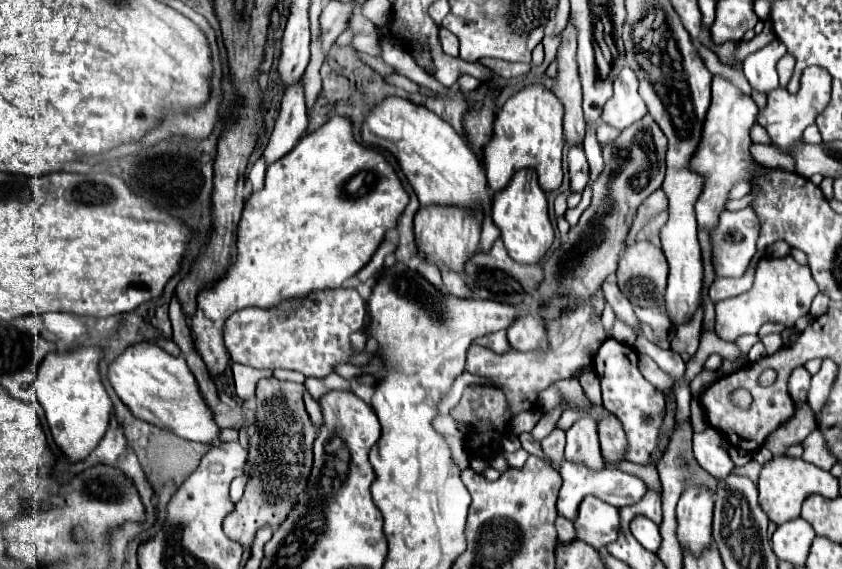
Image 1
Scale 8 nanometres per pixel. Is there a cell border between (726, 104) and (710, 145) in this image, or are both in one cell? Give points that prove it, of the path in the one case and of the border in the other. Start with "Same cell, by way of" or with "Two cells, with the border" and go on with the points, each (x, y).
Same cell, by way of (709, 139)

